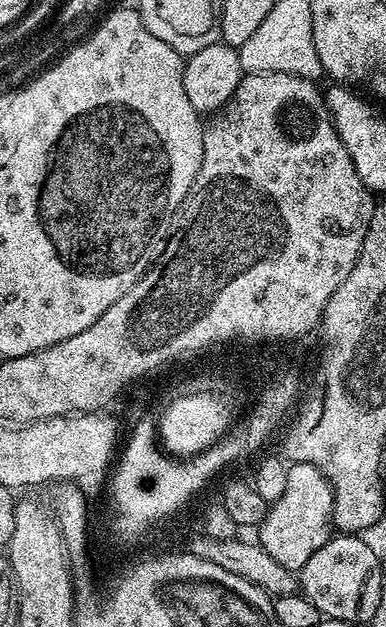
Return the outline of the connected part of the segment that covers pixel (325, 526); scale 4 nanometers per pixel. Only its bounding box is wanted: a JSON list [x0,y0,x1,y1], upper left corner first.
[257,463,333,571]

